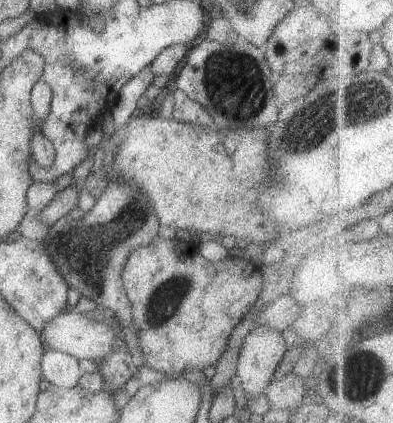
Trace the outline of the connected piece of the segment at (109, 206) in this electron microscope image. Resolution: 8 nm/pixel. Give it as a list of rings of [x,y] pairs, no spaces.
[[[109,179],[104,188],[88,212],[82,213],[78,207],[73,207],[69,213],[47,227],[39,219],[39,215],[55,197],[56,185],[52,180],[51,183],[32,182],[26,193],[27,211],[16,230],[22,238],[43,241],[49,259],[59,269],[68,288],[74,287],[80,297],[87,297],[99,308],[86,312],[86,318],[101,321],[110,313],[115,315],[123,341],[127,344],[129,353],[136,358],[141,351],[137,345],[137,333],[131,327],[131,307],[123,287],[121,271],[133,249],[151,243],[155,235],[158,235],[158,221],[153,211],[147,208],[149,201],[145,199],[145,195],[131,183]]]

